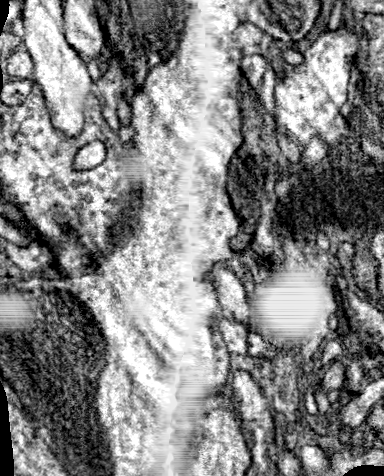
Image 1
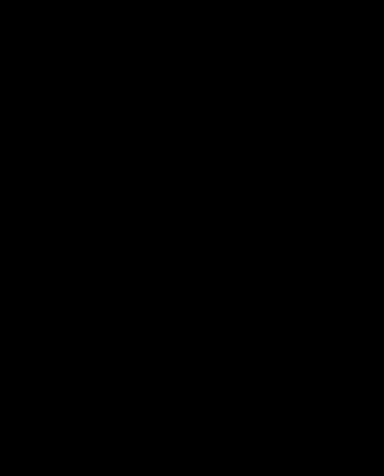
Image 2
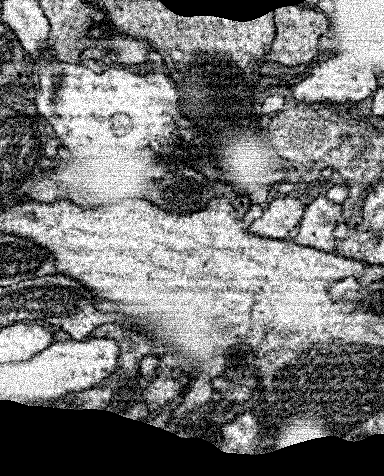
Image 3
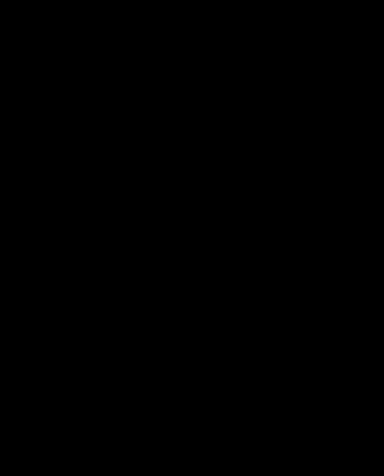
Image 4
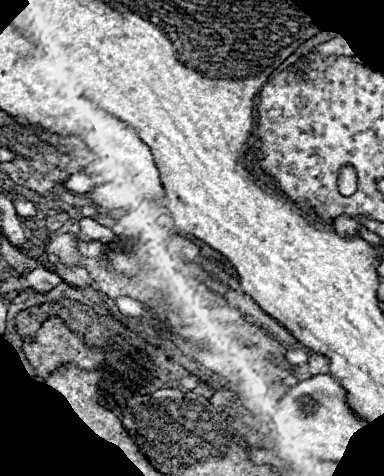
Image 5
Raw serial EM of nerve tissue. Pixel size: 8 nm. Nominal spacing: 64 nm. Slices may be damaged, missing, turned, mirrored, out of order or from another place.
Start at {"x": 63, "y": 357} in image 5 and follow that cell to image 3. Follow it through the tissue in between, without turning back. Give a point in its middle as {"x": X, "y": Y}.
{"x": 299, "y": 27}

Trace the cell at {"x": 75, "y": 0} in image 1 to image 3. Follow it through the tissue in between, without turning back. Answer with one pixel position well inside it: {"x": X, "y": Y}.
{"x": 19, "y": 342}

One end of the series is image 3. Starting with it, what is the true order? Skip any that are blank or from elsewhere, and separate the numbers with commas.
3, 1, 5

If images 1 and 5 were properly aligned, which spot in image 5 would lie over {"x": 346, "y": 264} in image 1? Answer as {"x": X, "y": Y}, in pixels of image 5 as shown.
{"x": 91, "y": 307}

